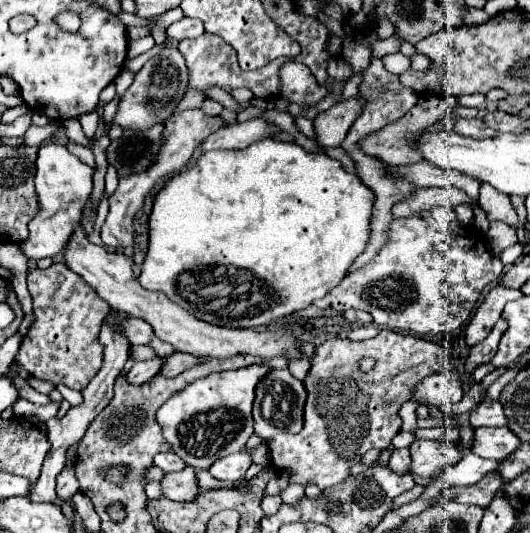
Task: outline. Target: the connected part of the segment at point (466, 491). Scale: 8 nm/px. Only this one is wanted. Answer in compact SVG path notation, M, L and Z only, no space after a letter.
M491 473L491 475L487 475L485 479L481 479L479 483L471 485L471 487L455 487L455 489L451 489L449 497L457 499L457 501L487 507L497 491L503 491L503 483L499 479L499 473Z

